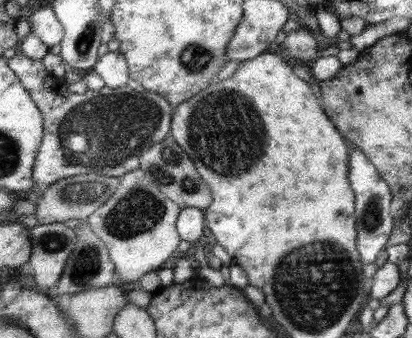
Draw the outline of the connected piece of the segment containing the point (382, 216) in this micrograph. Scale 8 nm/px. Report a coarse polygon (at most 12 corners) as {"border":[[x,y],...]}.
{"border":[[348,142],[356,248],[375,262],[393,231],[393,195]]}

